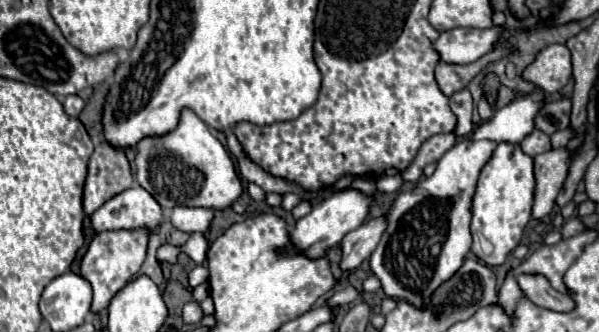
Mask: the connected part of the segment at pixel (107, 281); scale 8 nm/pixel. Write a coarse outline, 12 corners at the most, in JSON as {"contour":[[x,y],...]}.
{"contour":[[149,230],[97,234],[81,260],[91,312],[139,272]]}

